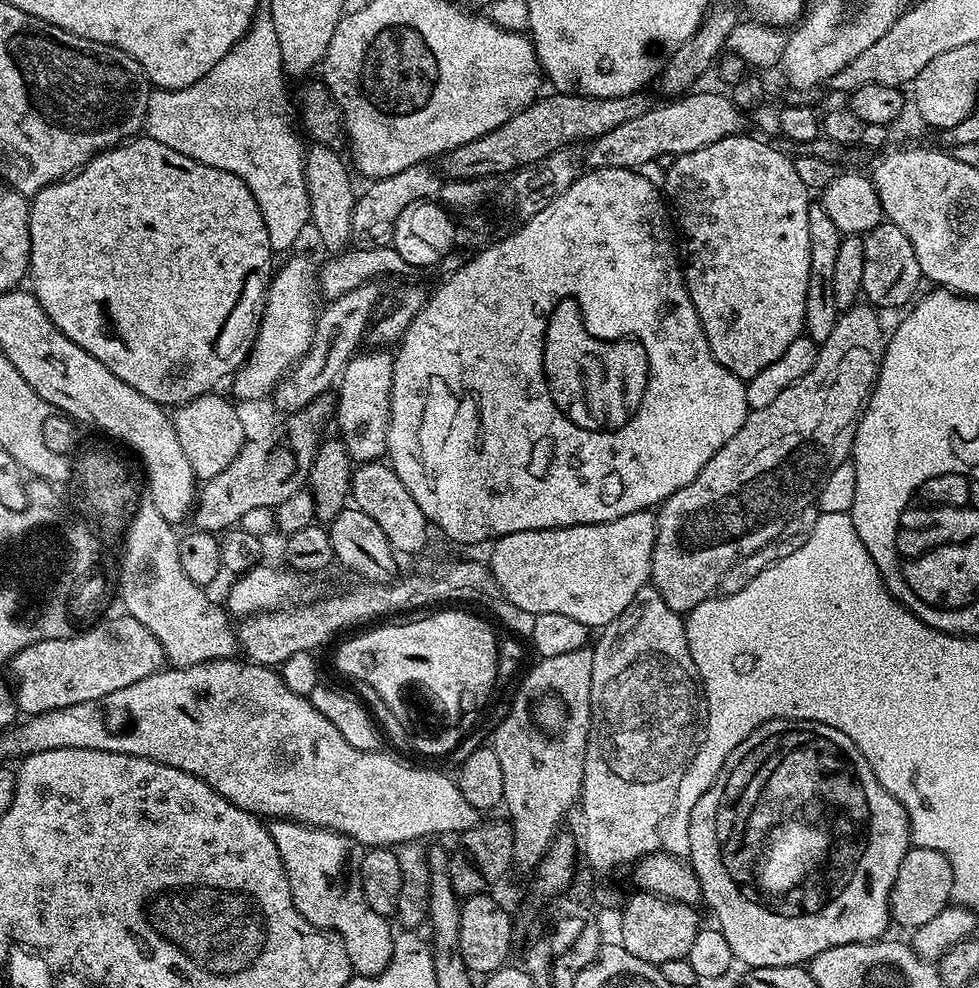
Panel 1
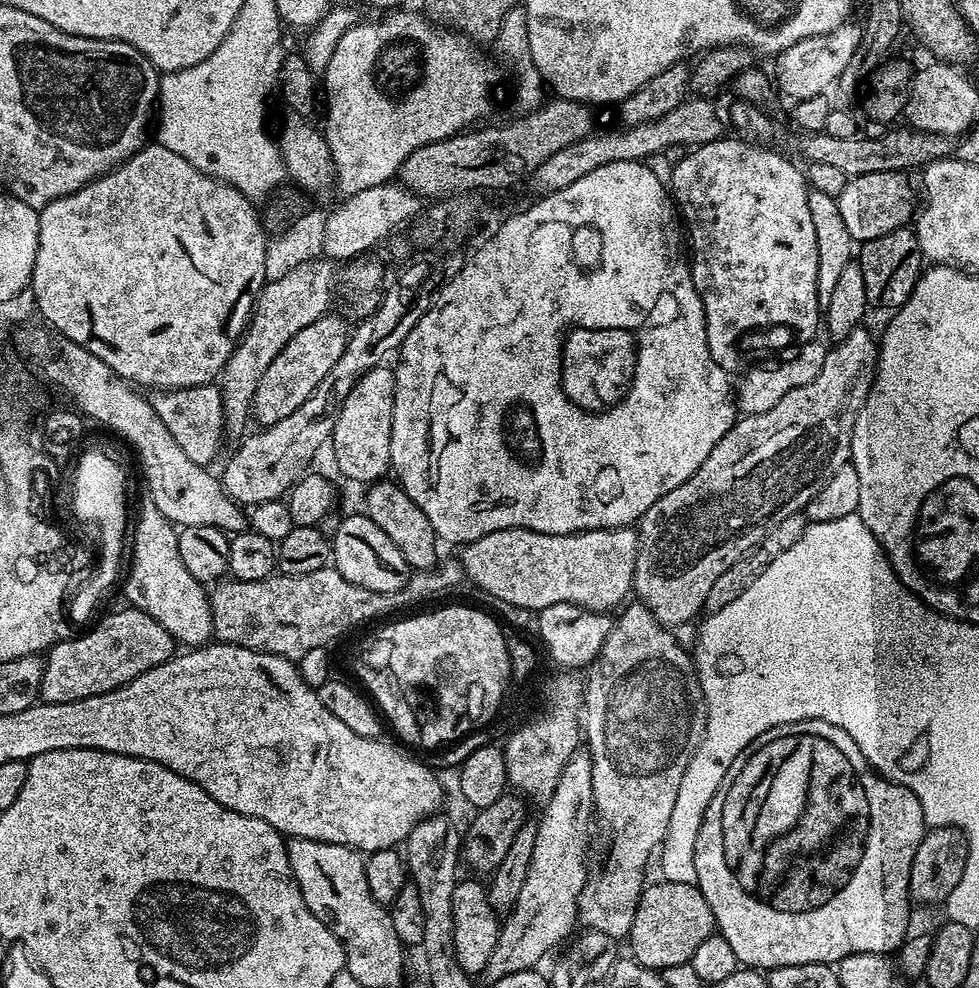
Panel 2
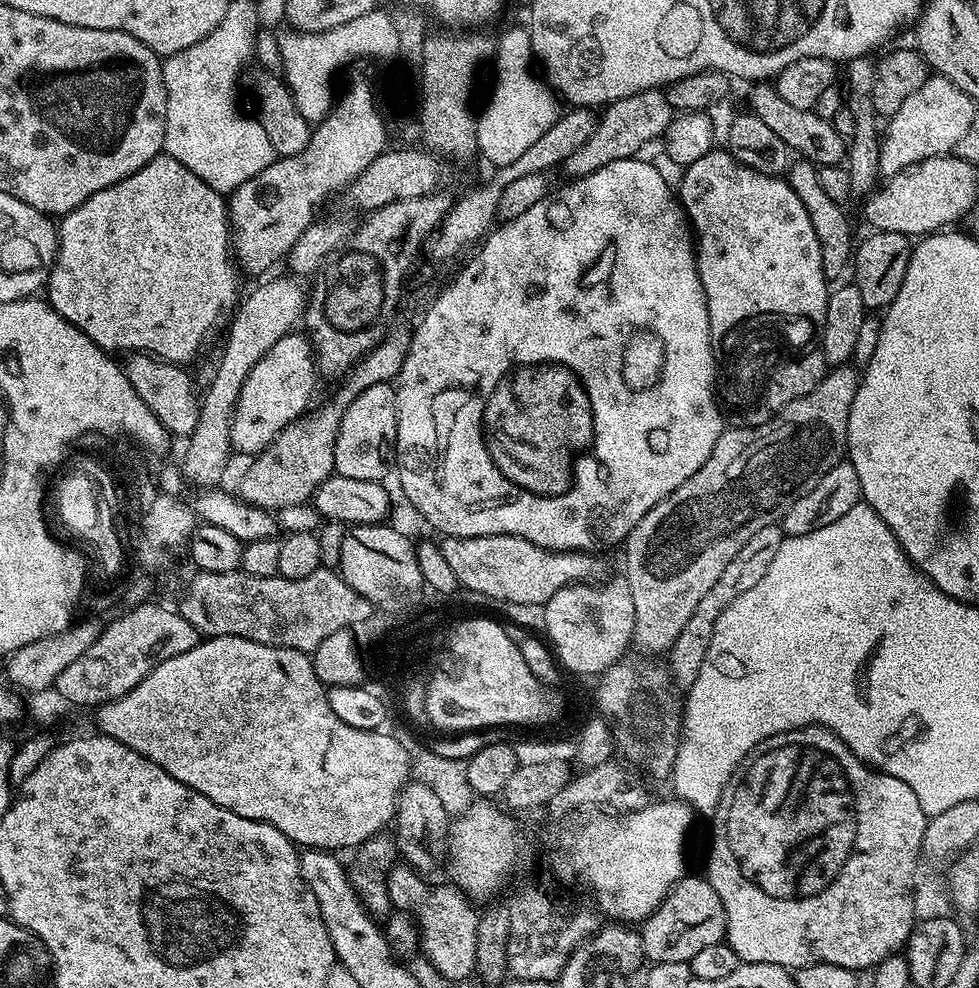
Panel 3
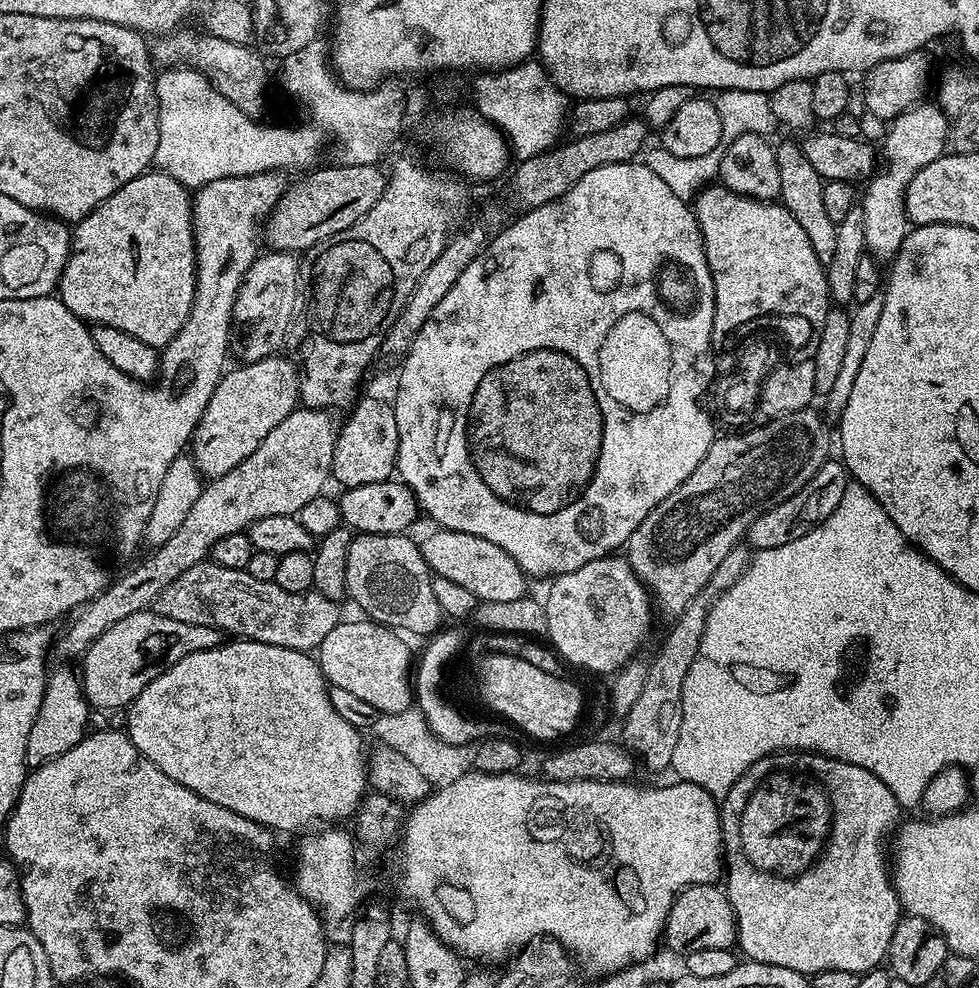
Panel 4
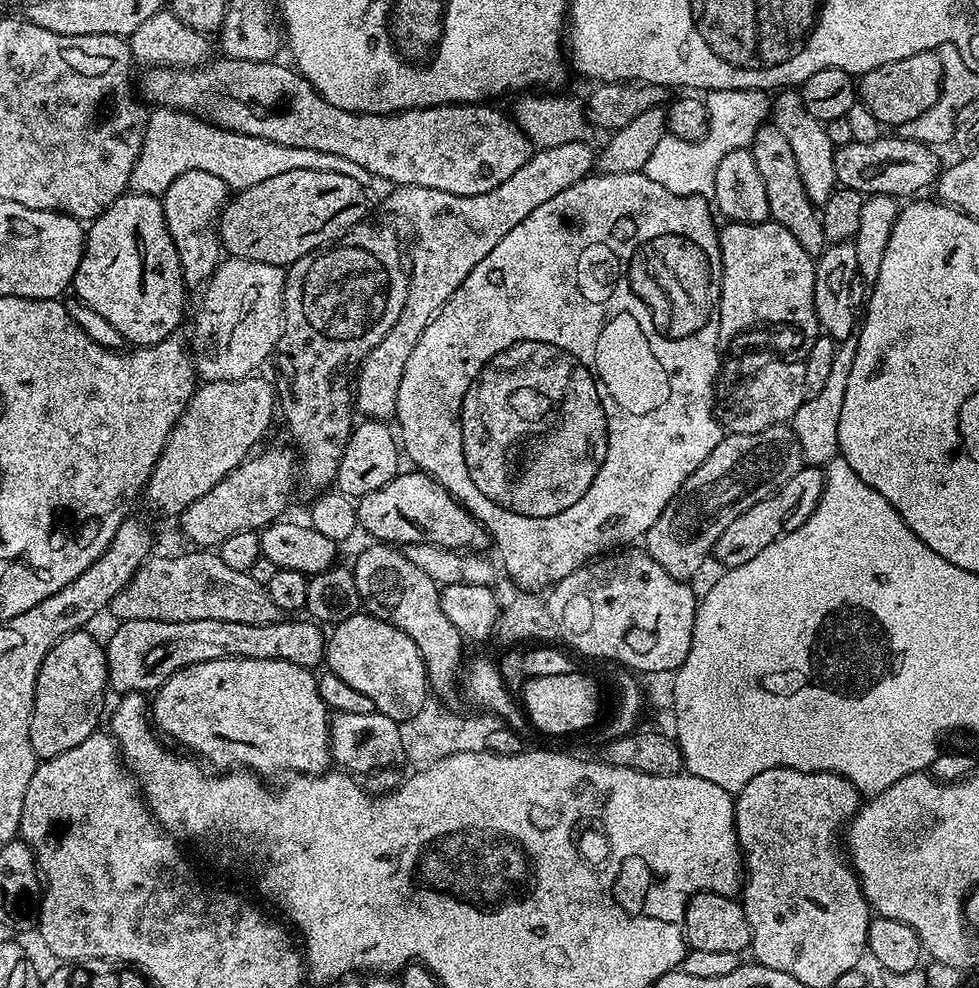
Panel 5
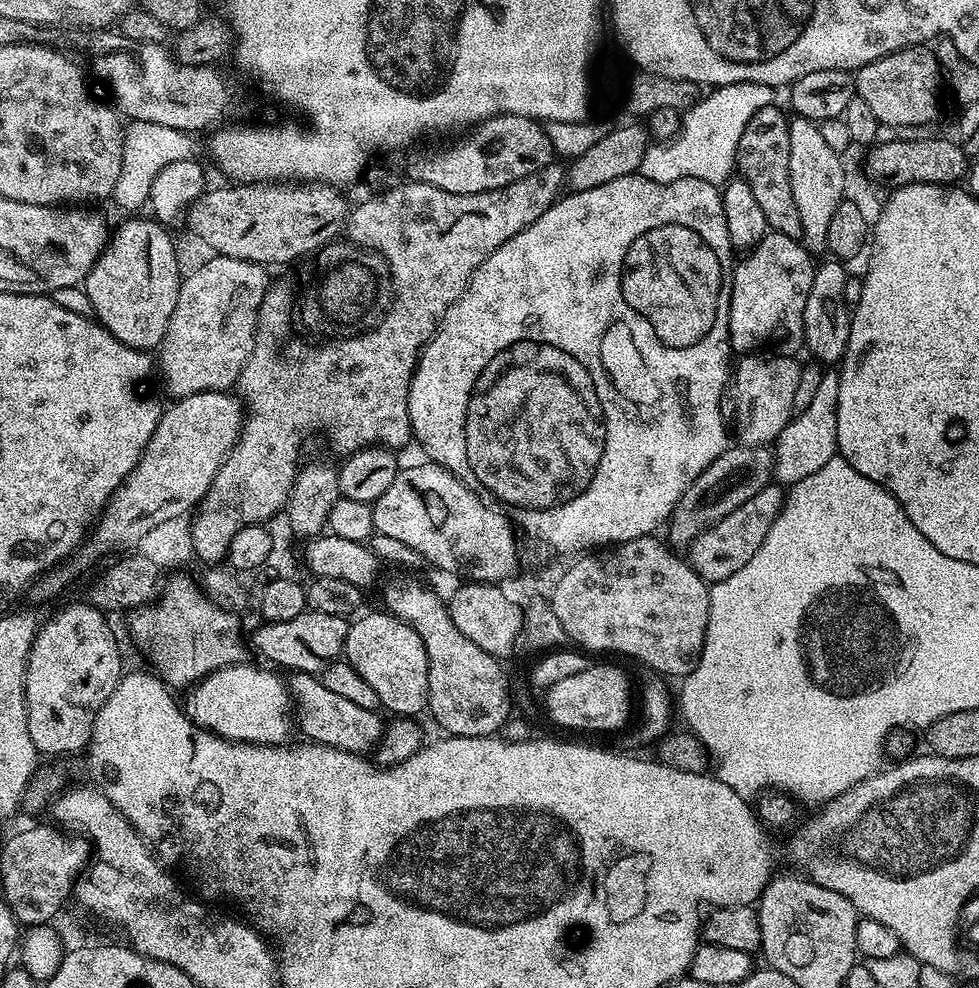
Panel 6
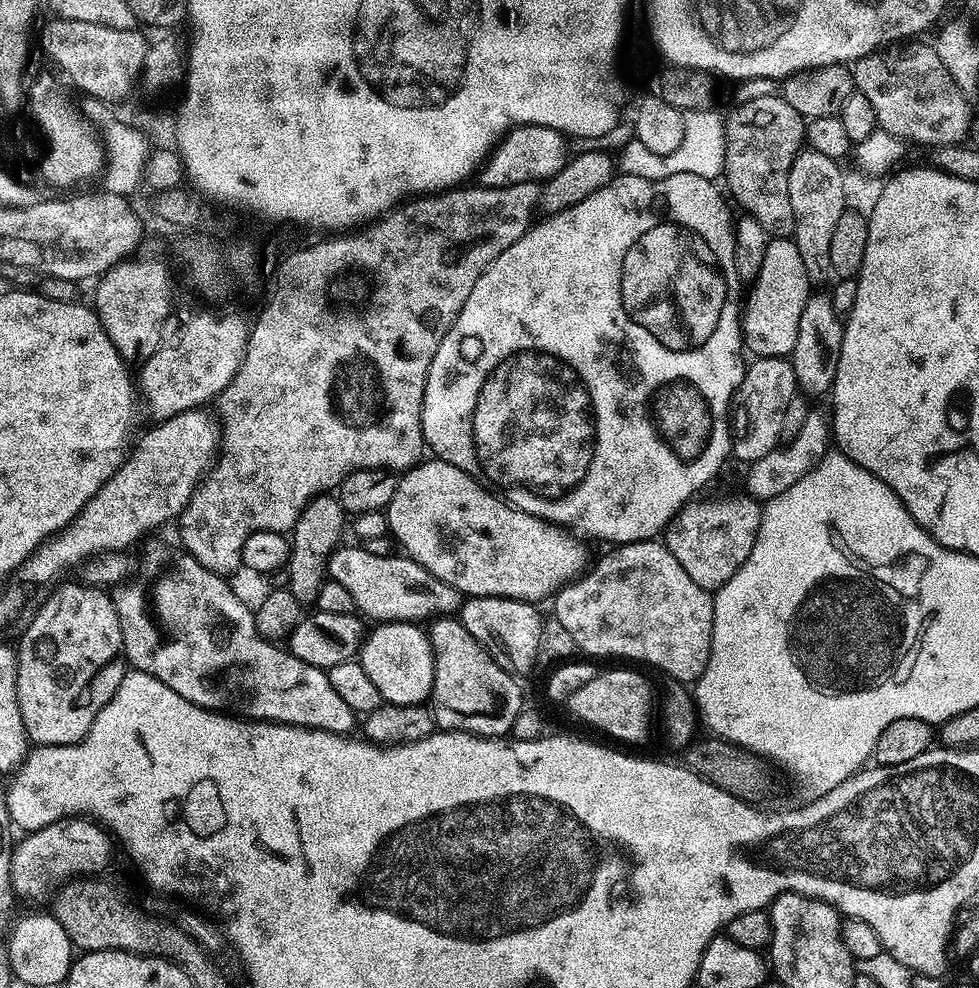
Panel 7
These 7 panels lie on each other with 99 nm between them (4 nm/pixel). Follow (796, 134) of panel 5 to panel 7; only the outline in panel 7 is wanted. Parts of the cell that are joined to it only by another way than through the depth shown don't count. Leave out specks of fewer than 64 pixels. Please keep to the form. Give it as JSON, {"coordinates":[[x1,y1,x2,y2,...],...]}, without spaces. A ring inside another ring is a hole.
{"coordinates":[[802,150,794,158,790,166,790,178,788,179,788,193,790,194,790,210,794,210,794,230,791,239,798,246,798,254,802,257,802,266,808,274,809,281,816,279,825,272,831,273,830,266,830,237,834,235,834,225,838,218,846,210,843,200,843,178,845,173,840,170,841,165,837,161,826,158,826,154,818,154,811,150]]}

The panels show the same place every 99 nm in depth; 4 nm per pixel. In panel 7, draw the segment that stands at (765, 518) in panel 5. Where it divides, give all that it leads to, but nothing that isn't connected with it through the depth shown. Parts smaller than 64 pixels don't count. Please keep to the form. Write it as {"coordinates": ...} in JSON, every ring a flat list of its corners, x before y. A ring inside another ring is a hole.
{"coordinates":[[747,494,731,500,716,496,713,500,693,498,677,512,662,533,662,543,678,558,678,563,698,586,709,590,721,588,739,570,742,562,750,558,756,535,760,529,761,505]]}

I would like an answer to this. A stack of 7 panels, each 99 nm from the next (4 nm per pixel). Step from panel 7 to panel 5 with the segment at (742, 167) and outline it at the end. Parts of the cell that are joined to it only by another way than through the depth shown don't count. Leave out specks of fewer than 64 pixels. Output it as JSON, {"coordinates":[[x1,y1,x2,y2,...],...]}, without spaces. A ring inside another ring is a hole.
{"coordinates":[[765,122,754,134,750,147,754,162,758,162,758,170,762,173,762,182,766,182,766,198,770,202,771,219,790,230,790,234,798,238,798,246,802,246,802,250,806,250,809,256,819,257,826,247,826,241,818,208,806,194,806,186,798,174,798,162,794,162,794,150,790,150,786,134,782,134,776,124]]}

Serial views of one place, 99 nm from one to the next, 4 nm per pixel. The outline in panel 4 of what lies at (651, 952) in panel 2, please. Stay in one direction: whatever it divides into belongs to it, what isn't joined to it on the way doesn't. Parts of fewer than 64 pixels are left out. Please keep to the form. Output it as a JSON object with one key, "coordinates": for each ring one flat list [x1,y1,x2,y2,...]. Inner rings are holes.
{"coordinates":[[689,884,672,903,670,914,664,923,663,943,680,958,694,950,722,950,737,943,736,915,728,893,716,884]]}

